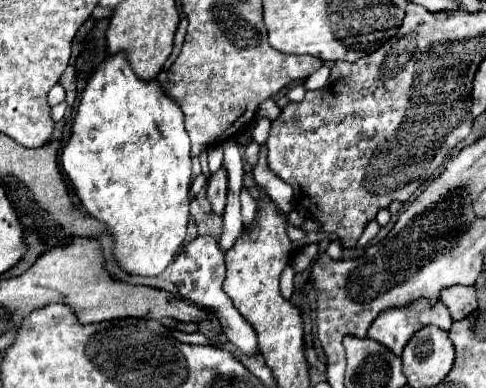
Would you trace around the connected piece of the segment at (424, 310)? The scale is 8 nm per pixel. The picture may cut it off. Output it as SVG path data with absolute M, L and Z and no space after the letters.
M414 300L414 304L380 312L368 330L368 338L384 344L394 354L402 354L410 336L428 324L442 330L450 328L450 312L440 300L434 304L430 304L430 300Z

